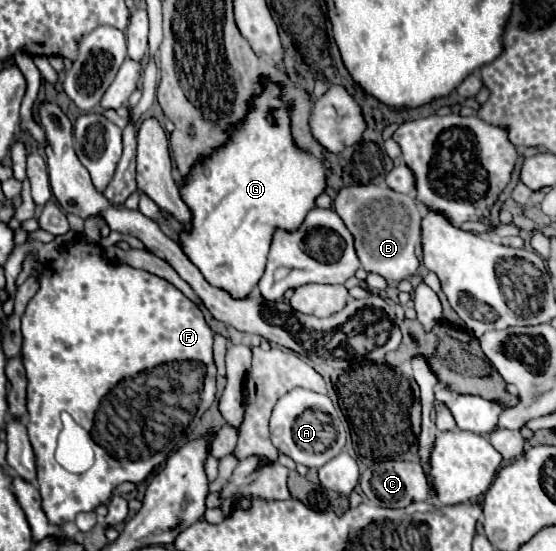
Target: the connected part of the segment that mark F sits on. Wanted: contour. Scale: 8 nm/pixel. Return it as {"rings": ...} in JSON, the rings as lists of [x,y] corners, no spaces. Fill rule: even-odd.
{"rings":[[[75,237],[71,243],[67,243],[61,249],[59,259],[51,261],[45,265],[41,277],[41,287],[33,295],[33,299],[27,303],[27,309],[21,317],[21,331],[23,331],[23,365],[27,371],[27,431],[29,431],[29,441],[37,457],[37,483],[39,483],[39,493],[41,493],[41,507],[53,525],[63,525],[67,521],[73,521],[77,513],[81,511],[95,511],[97,505],[107,503],[111,499],[111,493],[117,485],[123,481],[131,483],[141,483],[147,479],[147,475],[161,465],[161,461],[167,459],[169,451],[173,453],[175,449],[175,425],[177,431],[185,431],[185,423],[199,423],[201,415],[209,409],[209,405],[215,399],[215,363],[213,363],[213,331],[207,325],[201,309],[187,299],[179,289],[175,289],[171,283],[165,279],[151,275],[143,269],[133,269],[133,267],[123,267],[123,265],[113,265],[111,261],[103,259],[101,251],[97,245],[89,245],[83,237]],[[67,411],[87,433],[91,439],[99,445],[95,447],[95,463],[91,469],[87,469],[85,475],[73,475],[65,471],[53,457],[57,447],[57,435],[62,426],[61,413]]]}

